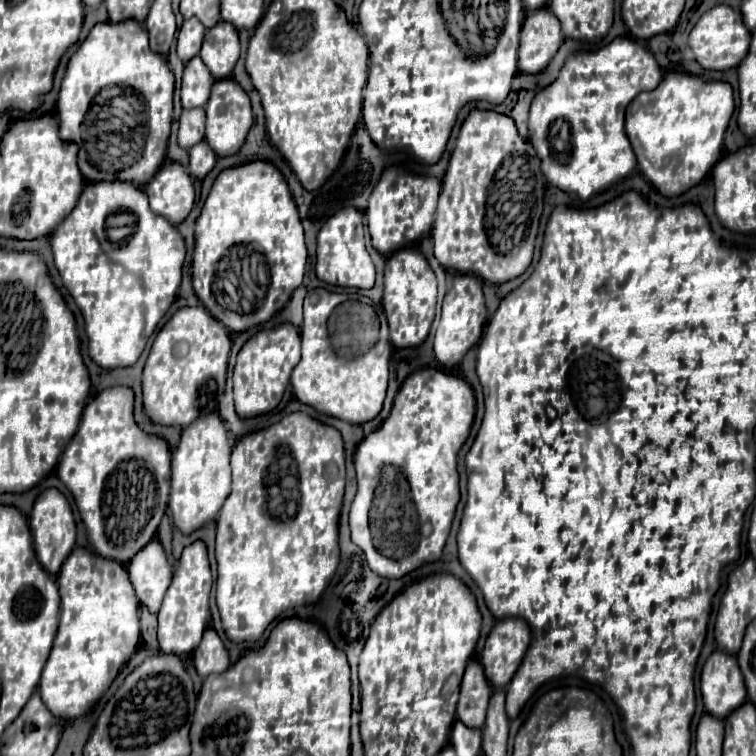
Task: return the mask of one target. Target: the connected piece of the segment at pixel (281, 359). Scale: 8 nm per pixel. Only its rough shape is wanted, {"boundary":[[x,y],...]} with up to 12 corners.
{"boundary":[[299,328],[251,336],[233,370],[241,418],[273,410],[299,362]]}

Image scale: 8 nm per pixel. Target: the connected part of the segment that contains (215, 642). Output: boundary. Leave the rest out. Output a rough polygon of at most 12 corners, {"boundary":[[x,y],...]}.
{"boundary":[[213,628],[193,652],[201,678],[223,672],[229,654]]}

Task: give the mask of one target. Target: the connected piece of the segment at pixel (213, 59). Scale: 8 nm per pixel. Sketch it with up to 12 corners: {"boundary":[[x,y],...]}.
{"boundary":[[207,28],[201,58],[215,80],[229,78],[239,58],[237,28]]}

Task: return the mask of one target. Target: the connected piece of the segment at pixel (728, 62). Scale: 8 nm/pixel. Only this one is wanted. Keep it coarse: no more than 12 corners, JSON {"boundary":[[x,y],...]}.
{"boundary":[[727,4],[707,10],[689,34],[695,60],[735,68],[751,32]]}

